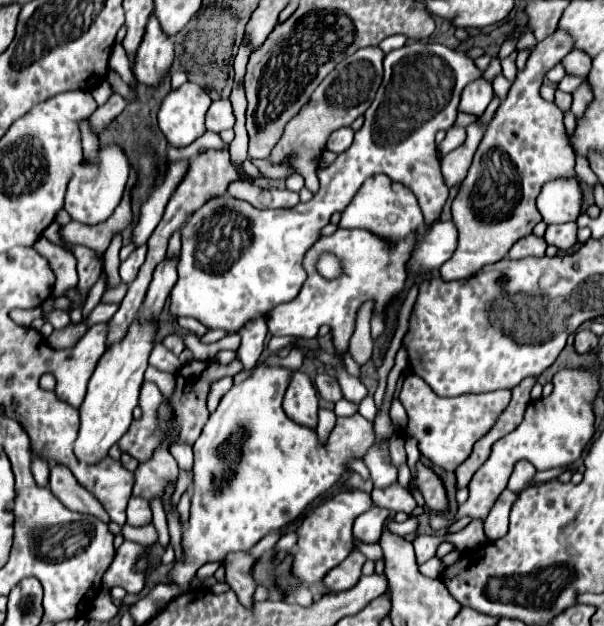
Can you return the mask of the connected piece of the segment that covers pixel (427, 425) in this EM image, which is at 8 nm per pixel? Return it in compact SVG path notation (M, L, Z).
M408 375L404 379L404 385L402 385L402 391L400 391L400 403L404 405L406 413L408 413L408 433L418 441L418 449L420 453L430 459L434 465L440 465L448 471L454 471L464 459L468 459L470 451L472 451L472 445L496 423L496 417L506 409L510 401L510 391L490 391L490 393L480 393L480 395L458 395L458 397L440 397L436 395L428 383L424 383L422 377L418 375Z

